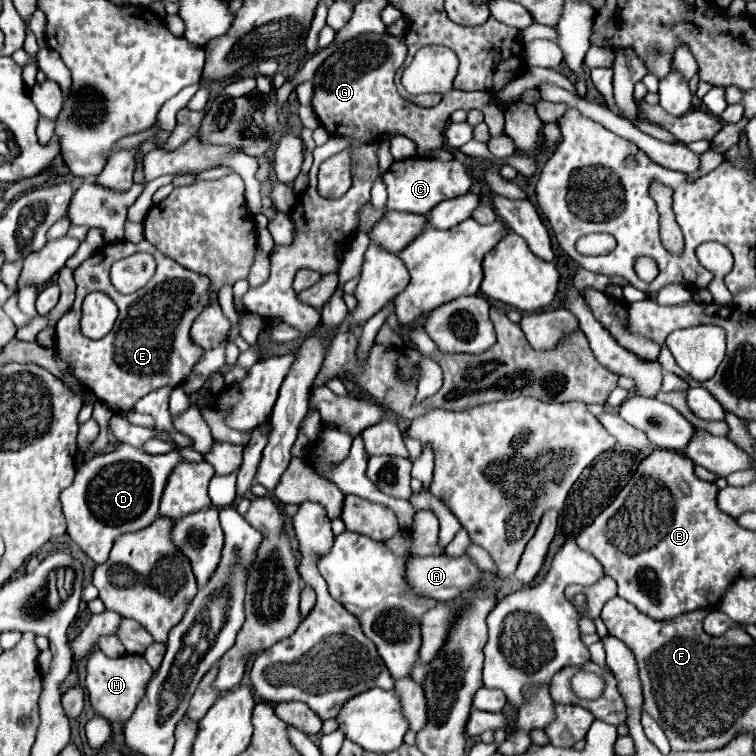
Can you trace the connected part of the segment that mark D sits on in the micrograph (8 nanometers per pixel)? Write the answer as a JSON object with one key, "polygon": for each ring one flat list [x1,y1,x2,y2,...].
{"polygon":[[128,444,118,446,114,452,92,456,76,472,74,484,60,494,64,518,68,522,68,536,96,564,104,564,118,536,142,530,158,516,158,506,168,476,180,462,184,462,184,458,176,450,170,454,152,456]]}

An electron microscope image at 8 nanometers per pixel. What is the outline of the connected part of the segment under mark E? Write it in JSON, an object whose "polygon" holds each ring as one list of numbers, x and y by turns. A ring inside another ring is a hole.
{"polygon":[[142,240,138,244,120,242,100,248,74,270,74,278,78,284,76,300,56,324,56,352,64,362,68,362,70,372,114,412,122,414,132,410,136,400,158,388,180,386,202,360,204,350,198,344,192,344,190,328,198,318,198,312,204,310,204,300,212,300,208,276,164,258,150,242],[136,252,150,252,154,256,158,264,156,274,134,294,120,294,110,282,110,266,112,262],[90,292,108,294,120,310,116,328,112,328,102,340,90,340,80,332,80,306]]}

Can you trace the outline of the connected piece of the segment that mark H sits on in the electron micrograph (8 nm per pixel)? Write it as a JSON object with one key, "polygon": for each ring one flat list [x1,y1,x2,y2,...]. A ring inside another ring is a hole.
{"polygon":[[100,650,90,652,86,662,86,688,90,694,90,702,100,716,110,722,124,722,134,712,140,696,144,694,144,684,152,678,152,668,138,654,124,654,118,658,108,658]]}

